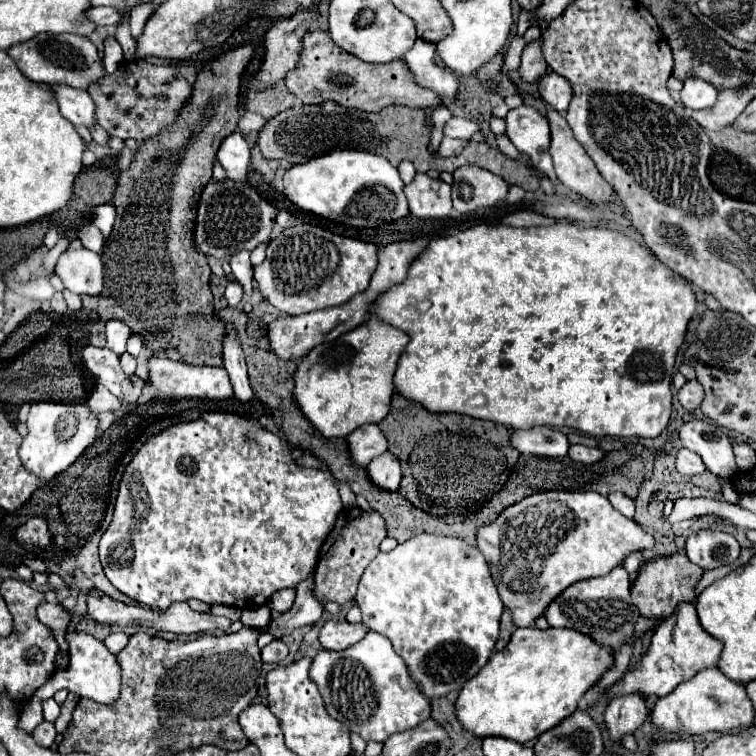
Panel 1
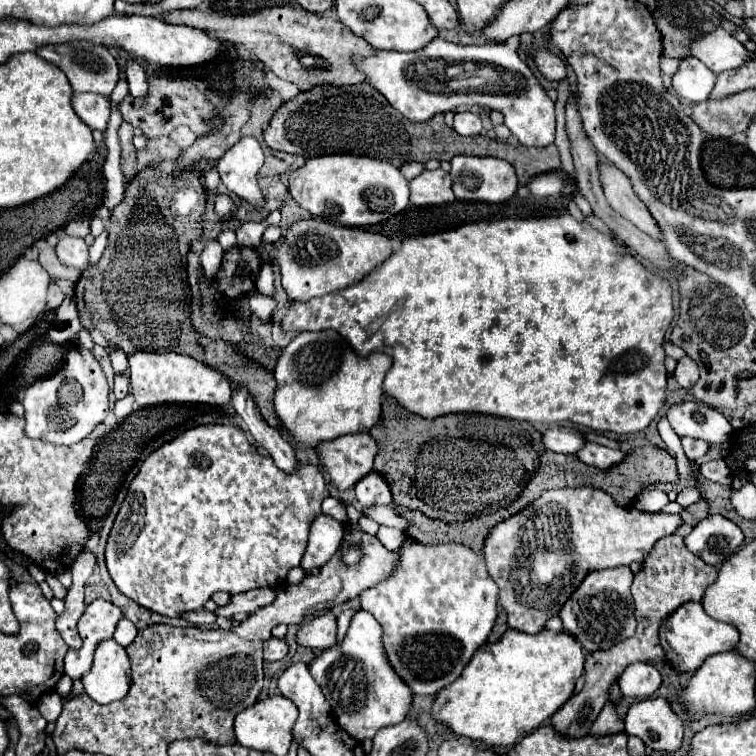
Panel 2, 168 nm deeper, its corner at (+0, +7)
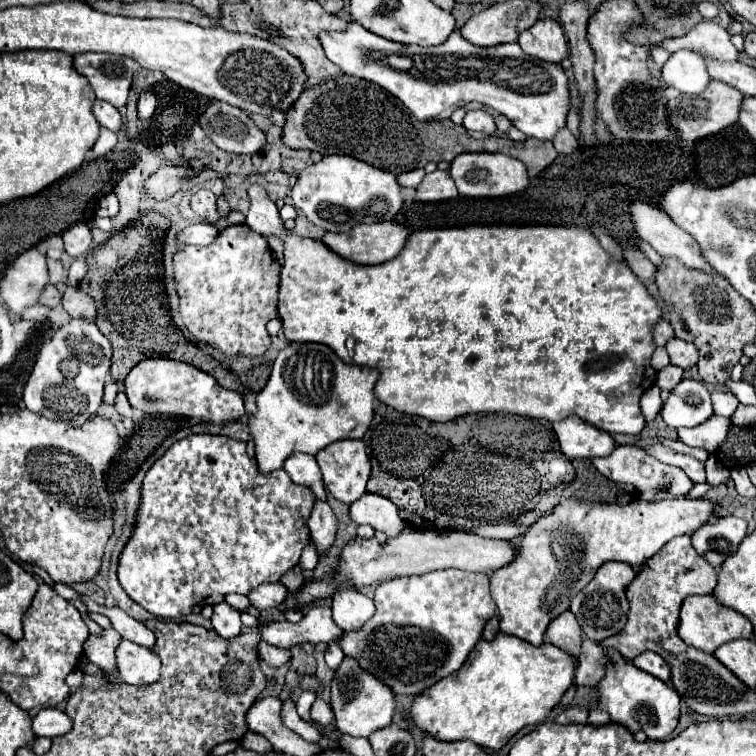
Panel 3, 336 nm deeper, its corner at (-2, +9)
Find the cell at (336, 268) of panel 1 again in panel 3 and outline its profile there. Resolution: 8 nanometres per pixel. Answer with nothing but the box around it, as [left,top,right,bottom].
[322,222,410,264]

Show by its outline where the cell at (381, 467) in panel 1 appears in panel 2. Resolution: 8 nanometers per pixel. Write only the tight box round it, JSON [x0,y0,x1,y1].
[354,470,392,508]

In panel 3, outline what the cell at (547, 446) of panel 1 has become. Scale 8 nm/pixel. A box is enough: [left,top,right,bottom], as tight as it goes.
[552,416,616,458]

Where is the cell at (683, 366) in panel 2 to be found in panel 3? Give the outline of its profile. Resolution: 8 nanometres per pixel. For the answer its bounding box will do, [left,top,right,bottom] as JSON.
[666,338,698,370]

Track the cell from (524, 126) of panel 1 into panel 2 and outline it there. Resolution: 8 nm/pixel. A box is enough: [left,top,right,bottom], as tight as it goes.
[358,36,556,148]

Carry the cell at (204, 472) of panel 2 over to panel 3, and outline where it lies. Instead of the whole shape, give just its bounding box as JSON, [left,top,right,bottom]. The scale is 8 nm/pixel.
[118,434,316,620]

